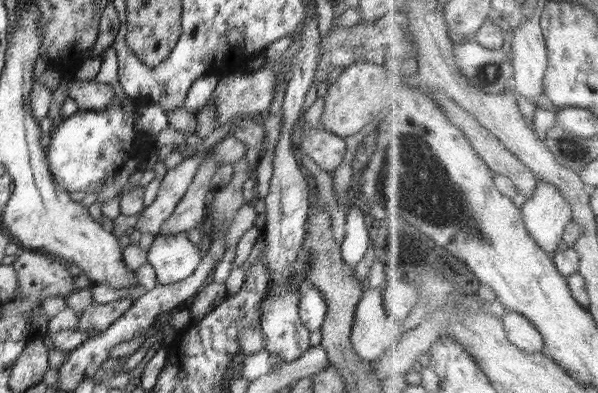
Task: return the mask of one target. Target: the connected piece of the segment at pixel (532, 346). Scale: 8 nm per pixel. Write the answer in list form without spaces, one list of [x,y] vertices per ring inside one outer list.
[[[508,311],[504,323],[509,338],[524,351],[544,352],[547,350],[545,335],[537,328],[532,319],[518,312]]]

